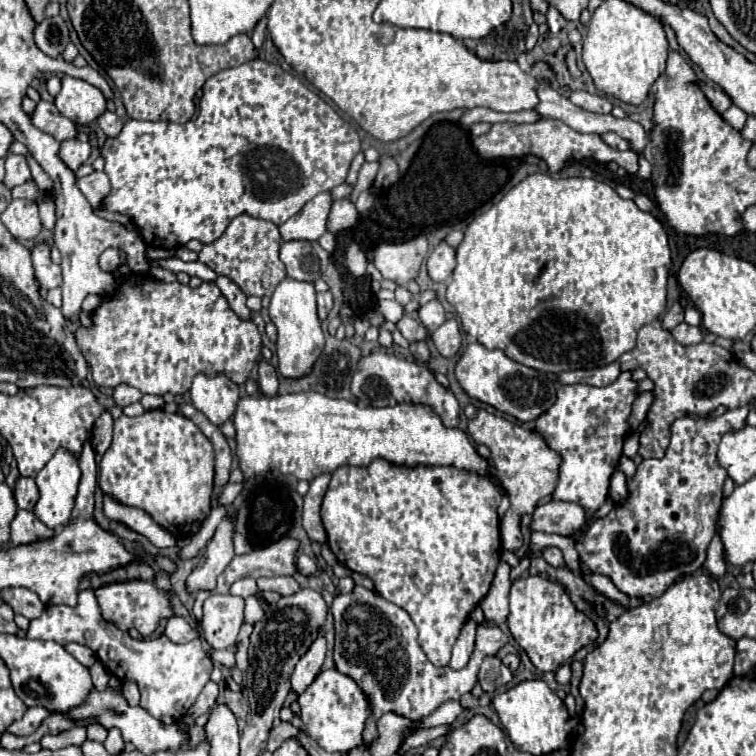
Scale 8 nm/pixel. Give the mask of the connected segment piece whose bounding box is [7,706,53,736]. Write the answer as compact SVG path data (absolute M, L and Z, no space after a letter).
M33 706L33 708L29 708L29 710L25 712L25 716L23 716L21 720L13 722L13 724L7 728L7 732L15 734L15 736L29 736L29 734L33 734L33 732L41 726L41 722L43 722L47 716L51 716L51 714L53 714L53 710L45 710L43 706Z

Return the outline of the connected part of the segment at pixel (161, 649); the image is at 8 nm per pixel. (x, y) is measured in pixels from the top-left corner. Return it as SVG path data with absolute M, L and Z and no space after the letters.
M81 590L77 606L45 606L39 618L31 620L29 638L53 640L61 646L77 642L89 646L95 656L111 670L117 678L135 680L141 690L141 706L159 722L177 722L197 700L203 686L209 682L213 662L207 662L207 654L201 640L195 638L187 644L173 644L165 634L151 640L131 638L127 632L119 630L113 622L107 622L101 614L93 590Z

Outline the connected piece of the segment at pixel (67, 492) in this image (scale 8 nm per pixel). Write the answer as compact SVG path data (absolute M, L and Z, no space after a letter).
M61 448L55 452L55 456L45 464L45 468L35 476L37 488L39 488L39 500L33 508L33 514L49 528L59 530L59 526L67 524L71 510L73 510L73 502L75 502L75 494L77 494L77 486L79 486L79 478L81 478L81 470L79 470L79 460L73 452Z

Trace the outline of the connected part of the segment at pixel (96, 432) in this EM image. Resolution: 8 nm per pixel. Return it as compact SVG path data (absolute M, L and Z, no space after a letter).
M105 410L93 428L93 436L91 436L91 444L95 448L95 452L105 452L111 446L111 438L113 438L113 418L111 414Z

